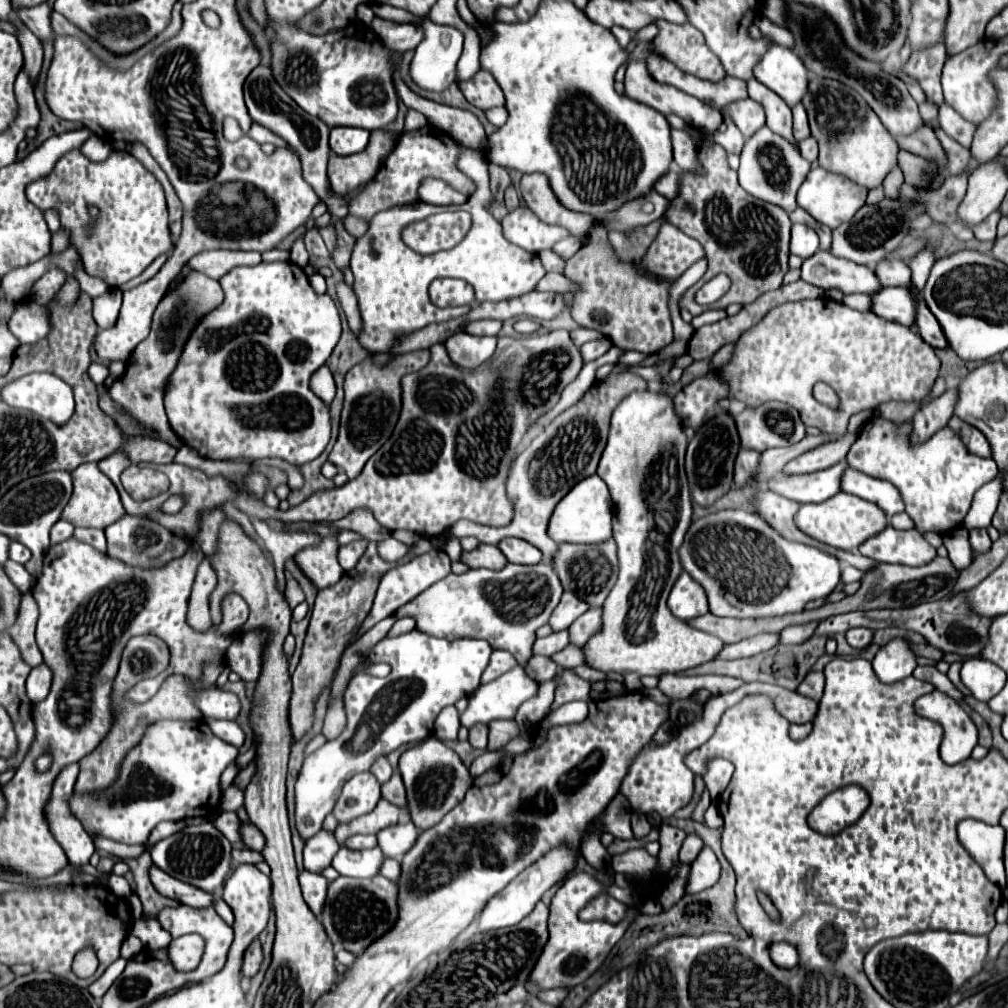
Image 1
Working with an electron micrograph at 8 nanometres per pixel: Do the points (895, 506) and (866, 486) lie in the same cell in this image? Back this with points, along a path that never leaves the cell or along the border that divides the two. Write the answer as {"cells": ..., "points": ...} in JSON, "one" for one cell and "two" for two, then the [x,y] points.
{"cells":"one","points":[[888,501],[869,493]]}

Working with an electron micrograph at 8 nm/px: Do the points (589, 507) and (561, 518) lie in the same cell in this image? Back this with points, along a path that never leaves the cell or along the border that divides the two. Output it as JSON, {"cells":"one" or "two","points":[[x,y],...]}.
{"cells":"one","points":[[572,518]]}

